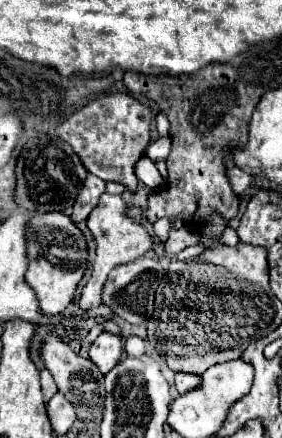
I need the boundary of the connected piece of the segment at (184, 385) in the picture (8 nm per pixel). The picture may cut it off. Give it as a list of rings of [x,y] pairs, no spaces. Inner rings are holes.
[[[177,372],[175,374],[175,388],[179,390],[179,394],[183,394],[185,390],[193,390],[193,386],[197,386],[199,376],[195,374],[185,374],[185,372]]]

